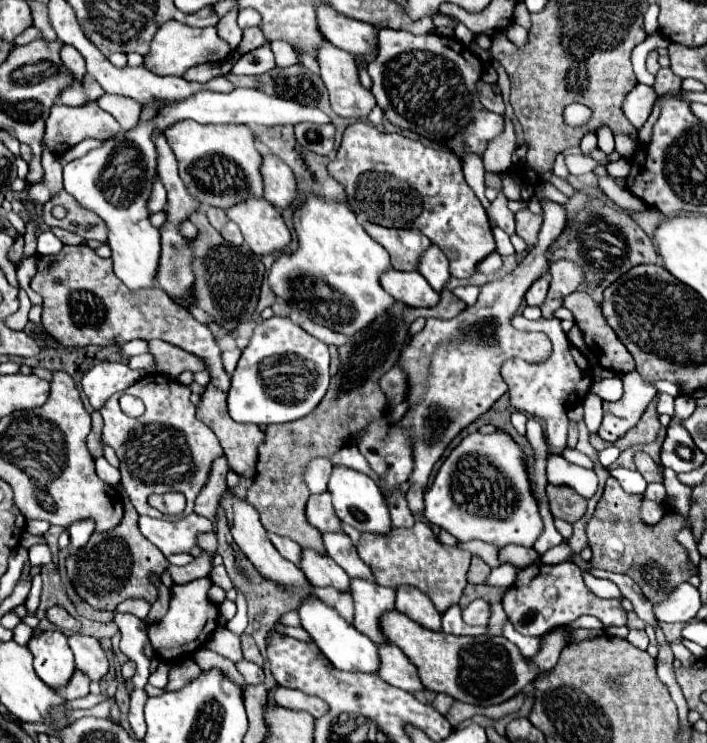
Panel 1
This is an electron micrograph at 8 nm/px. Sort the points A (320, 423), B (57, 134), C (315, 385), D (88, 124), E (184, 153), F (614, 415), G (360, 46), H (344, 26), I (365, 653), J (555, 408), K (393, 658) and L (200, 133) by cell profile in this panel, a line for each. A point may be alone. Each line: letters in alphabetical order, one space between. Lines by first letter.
A
B D
C
E L
F
G H
I
J
K

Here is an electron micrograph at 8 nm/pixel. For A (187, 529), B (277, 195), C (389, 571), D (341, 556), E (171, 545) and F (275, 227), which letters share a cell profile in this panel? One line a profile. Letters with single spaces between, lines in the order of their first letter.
A E
B
C
D
F

